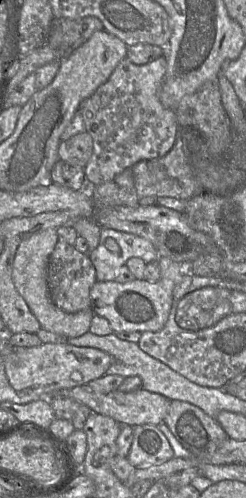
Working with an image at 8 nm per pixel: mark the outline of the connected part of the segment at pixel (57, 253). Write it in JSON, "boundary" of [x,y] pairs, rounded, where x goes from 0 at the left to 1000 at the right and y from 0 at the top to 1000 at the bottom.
{"boundary":[[[236,484],[191,536],[191,570],[220,610],[276,629],[370,620],[366,582],[390,566],[390,544],[358,512],[329,510],[293,492]]]}

